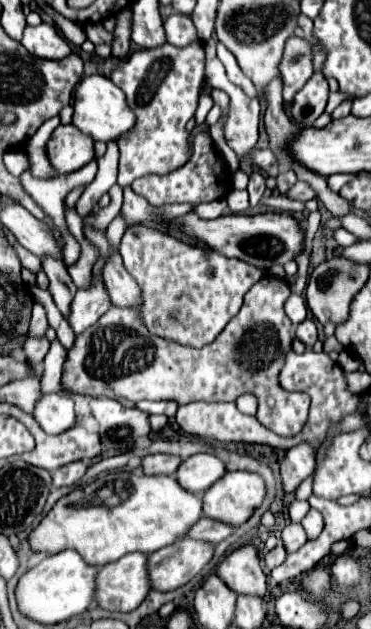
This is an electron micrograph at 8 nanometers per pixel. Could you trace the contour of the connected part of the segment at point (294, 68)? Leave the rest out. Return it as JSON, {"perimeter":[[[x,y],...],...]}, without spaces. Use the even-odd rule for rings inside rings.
{"perimeter":[[[291,36],[285,44],[285,54],[281,62],[283,74],[283,100],[293,102],[293,96],[305,86],[313,74],[313,52],[305,38]]]}

